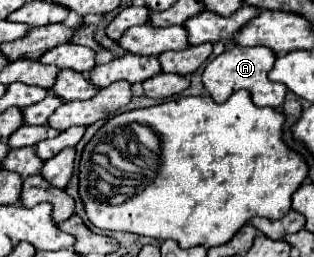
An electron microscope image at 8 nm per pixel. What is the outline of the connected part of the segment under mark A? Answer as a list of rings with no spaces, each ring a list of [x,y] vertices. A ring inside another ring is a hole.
[[[233,47],[231,51],[221,53],[215,57],[203,71],[203,87],[209,93],[209,97],[217,103],[227,101],[235,91],[245,89],[251,93],[251,99],[257,107],[279,107],[285,99],[287,87],[281,83],[273,83],[267,79],[267,73],[271,71],[275,63],[275,53],[267,47]]]

